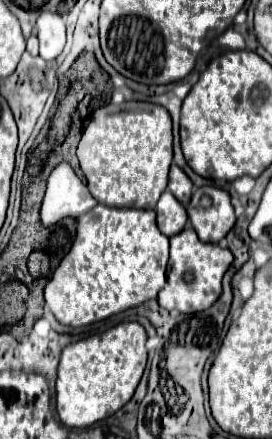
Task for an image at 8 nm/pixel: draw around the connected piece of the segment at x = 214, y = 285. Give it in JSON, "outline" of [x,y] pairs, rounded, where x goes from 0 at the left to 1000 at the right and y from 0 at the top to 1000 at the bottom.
{"outline":[[[702,515],[629,538],[621,547],[629,547],[629,583],[614,604],[614,647],[577,674],[585,697],[607,706],[658,706],[673,715],[761,706],[813,670],[813,633],[842,610],[842,601],[857,597],[849,569],[813,565],[805,556],[739,551]]]}

